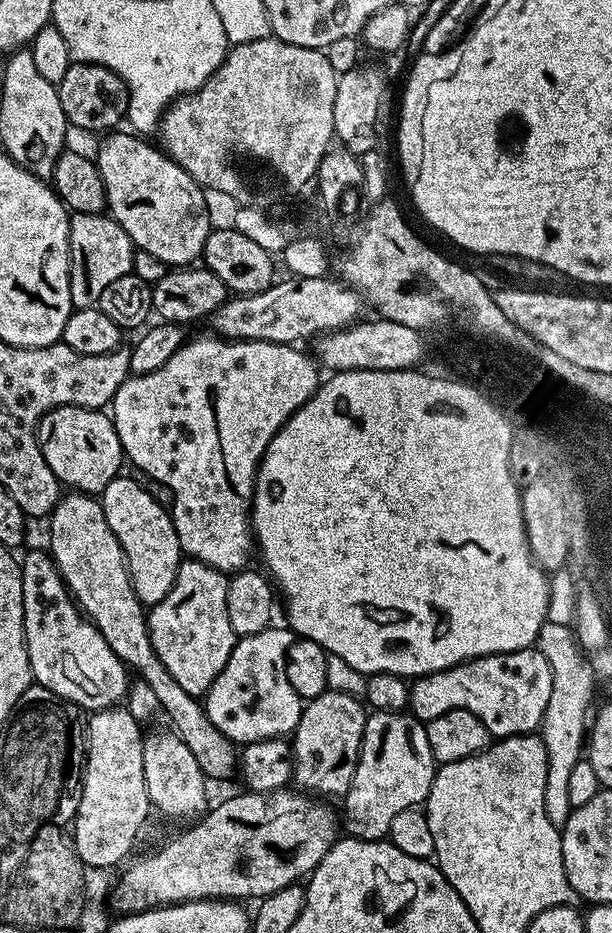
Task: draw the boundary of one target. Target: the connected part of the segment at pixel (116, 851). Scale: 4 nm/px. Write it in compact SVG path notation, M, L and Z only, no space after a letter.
M127 707L103 708L100 712L93 712L87 717L84 785L74 817L74 825L76 824L74 843L82 863L89 869L112 868L120 863L123 865L133 855L132 847L135 846L136 839L139 838L140 831L148 820L150 805L146 790L146 774L142 770L144 738L142 726L136 721L134 714L128 712Z

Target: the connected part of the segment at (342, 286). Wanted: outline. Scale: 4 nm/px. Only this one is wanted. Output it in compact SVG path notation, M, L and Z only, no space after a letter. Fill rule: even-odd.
M295 277L277 279L266 290L249 296L233 295L206 318L206 324L217 337L225 340L261 340L275 344L295 345L296 340L311 341L325 332L337 332L361 319L361 293L339 279Z

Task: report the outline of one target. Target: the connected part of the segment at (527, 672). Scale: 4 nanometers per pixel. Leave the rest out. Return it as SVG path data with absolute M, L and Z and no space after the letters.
M533 646L513 652L499 652L493 656L479 656L429 676L415 677L408 690L408 708L411 715L421 722L438 718L438 714L446 714L446 710L470 710L470 714L479 718L493 738L527 736L539 729L553 687L554 674L550 674L550 662L546 662L546 658L542 658L540 651Z

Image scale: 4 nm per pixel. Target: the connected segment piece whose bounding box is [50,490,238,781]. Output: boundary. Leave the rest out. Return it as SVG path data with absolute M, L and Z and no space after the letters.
M75 490L69 491L67 494L61 495L50 517L53 526L53 544L50 551L56 560L60 577L63 578L64 585L72 593L72 599L76 601L80 611L84 613L85 617L91 619L93 626L102 634L102 638L106 638L110 650L114 650L116 657L129 669L134 672L136 670L135 673L139 679L145 680L154 690L154 694L158 694L158 702L163 715L168 715L168 720L172 723L169 724L171 731L175 732L182 742L186 742L186 747L190 749L190 754L194 754L194 759L198 762L200 769L204 771L205 777L209 781L228 780L231 776L235 777L238 772L237 745L213 726L210 718L204 713L203 703L197 697L186 694L186 690L182 690L182 686L178 686L178 682L174 682L170 670L166 670L166 666L162 666L162 658L158 658L158 654L150 642L145 605L141 604L140 599L134 594L132 583L128 577L128 563L124 561L124 551L118 538L114 538L114 530L110 530L110 522L106 522L104 507L100 505L99 499L92 494Z

